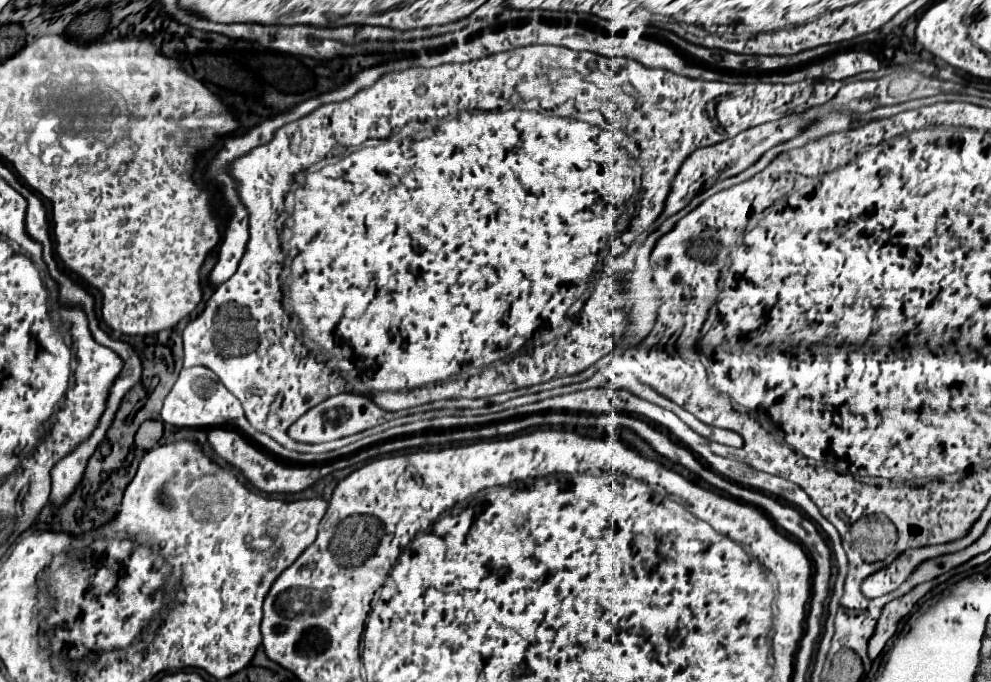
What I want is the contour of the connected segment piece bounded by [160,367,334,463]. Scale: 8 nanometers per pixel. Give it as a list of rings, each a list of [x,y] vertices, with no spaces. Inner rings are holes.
[[[190,367],[190,369],[182,369],[178,381],[174,383],[172,391],[168,393],[162,413],[160,413],[164,423],[176,425],[176,427],[230,427],[230,429],[238,429],[240,433],[248,435],[252,441],[260,443],[266,451],[278,455],[280,459],[288,459],[288,461],[296,461],[296,463],[324,463],[326,459],[330,461],[334,451],[330,453],[320,453],[320,455],[302,455],[296,451],[288,451],[282,449],[276,441],[272,441],[268,435],[262,435],[258,431],[254,431],[248,423],[248,419],[244,417],[242,405],[240,401],[222,385],[222,381],[218,379],[218,375],[214,371],[210,371],[208,367]]]

